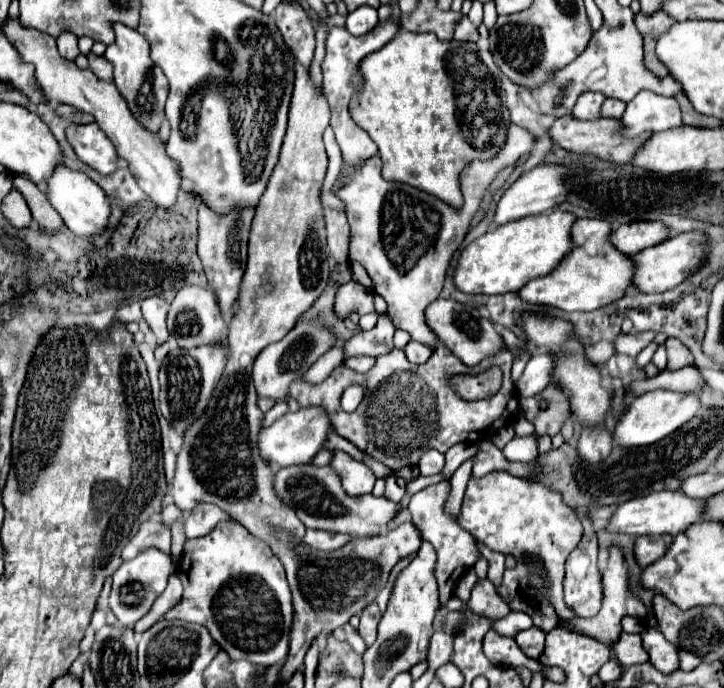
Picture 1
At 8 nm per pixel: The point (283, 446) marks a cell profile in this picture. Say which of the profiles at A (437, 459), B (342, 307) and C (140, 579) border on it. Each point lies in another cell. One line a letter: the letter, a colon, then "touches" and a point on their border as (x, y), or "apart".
A: apart
B: apart
C: apart

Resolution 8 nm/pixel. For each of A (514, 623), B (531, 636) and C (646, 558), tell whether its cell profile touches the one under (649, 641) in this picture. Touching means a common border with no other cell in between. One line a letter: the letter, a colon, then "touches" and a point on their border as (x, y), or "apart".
A: apart
B: apart
C: apart

